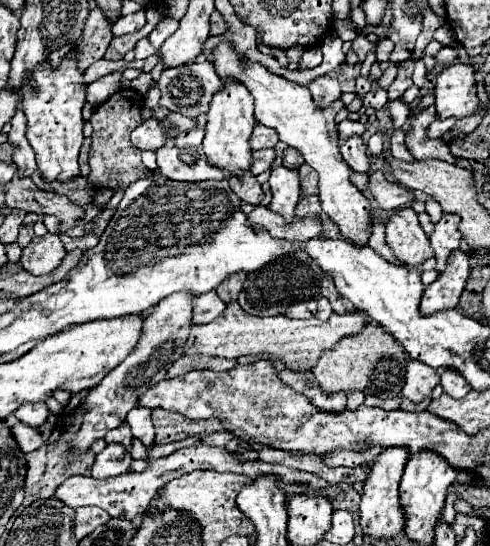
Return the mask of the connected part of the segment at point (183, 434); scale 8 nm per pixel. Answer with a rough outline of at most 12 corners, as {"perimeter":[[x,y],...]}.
{"perimeter":[[152,410],[156,444],[202,440],[224,430],[214,420],[186,420],[182,414]]}

